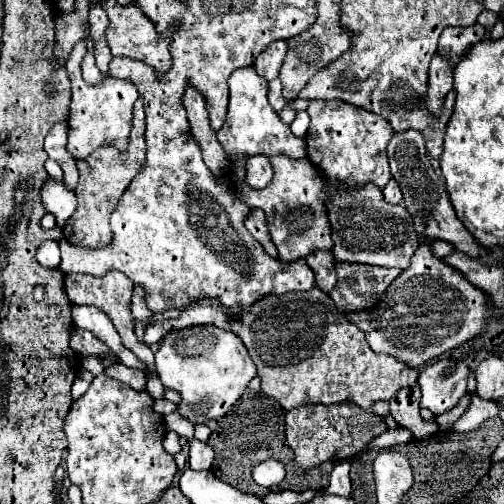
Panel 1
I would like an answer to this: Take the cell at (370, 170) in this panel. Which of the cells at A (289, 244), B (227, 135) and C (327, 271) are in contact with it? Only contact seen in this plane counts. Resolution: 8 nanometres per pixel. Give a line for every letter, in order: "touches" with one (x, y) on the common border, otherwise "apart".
A: touches (311, 163)
B: touches (305, 146)
C: apart

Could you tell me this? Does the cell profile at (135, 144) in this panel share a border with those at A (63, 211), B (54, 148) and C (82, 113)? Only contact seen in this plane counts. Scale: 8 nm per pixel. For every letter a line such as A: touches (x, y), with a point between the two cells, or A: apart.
A: touches (75, 209)
B: touches (78, 174)
C: touches (111, 143)

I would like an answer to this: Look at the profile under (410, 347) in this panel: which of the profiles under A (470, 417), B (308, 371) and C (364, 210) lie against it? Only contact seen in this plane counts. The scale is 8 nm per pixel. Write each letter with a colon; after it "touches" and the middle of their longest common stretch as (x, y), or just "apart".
A: apart
B: touches (372, 348)
C: touches (413, 255)

